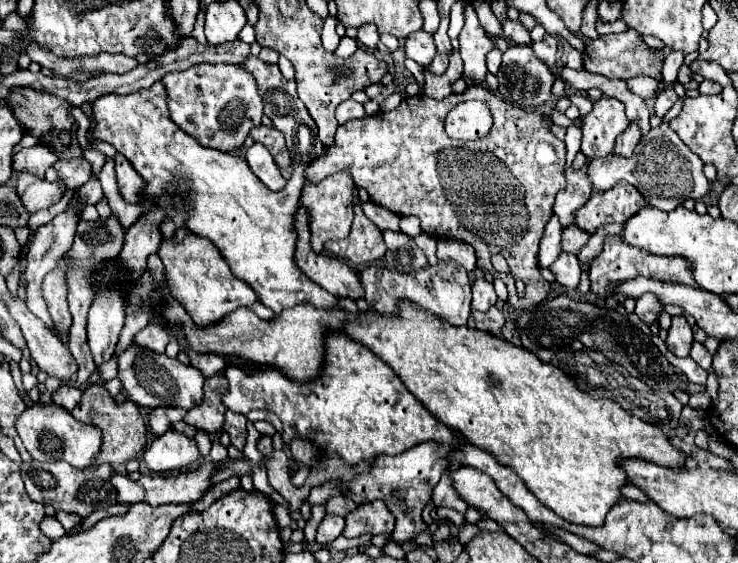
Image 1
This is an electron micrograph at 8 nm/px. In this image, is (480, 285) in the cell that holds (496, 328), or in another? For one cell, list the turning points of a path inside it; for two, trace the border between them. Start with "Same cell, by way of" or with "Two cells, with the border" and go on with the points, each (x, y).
Two cells, with the border (472, 310), (476, 310), (479, 312), (488, 312), (489, 308), (492, 308), (493, 306), (498, 306)

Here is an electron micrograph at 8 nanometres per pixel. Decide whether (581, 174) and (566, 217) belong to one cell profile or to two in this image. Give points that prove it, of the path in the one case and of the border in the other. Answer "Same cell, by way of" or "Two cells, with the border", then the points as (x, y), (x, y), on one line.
Same cell, by way of (575, 196)

